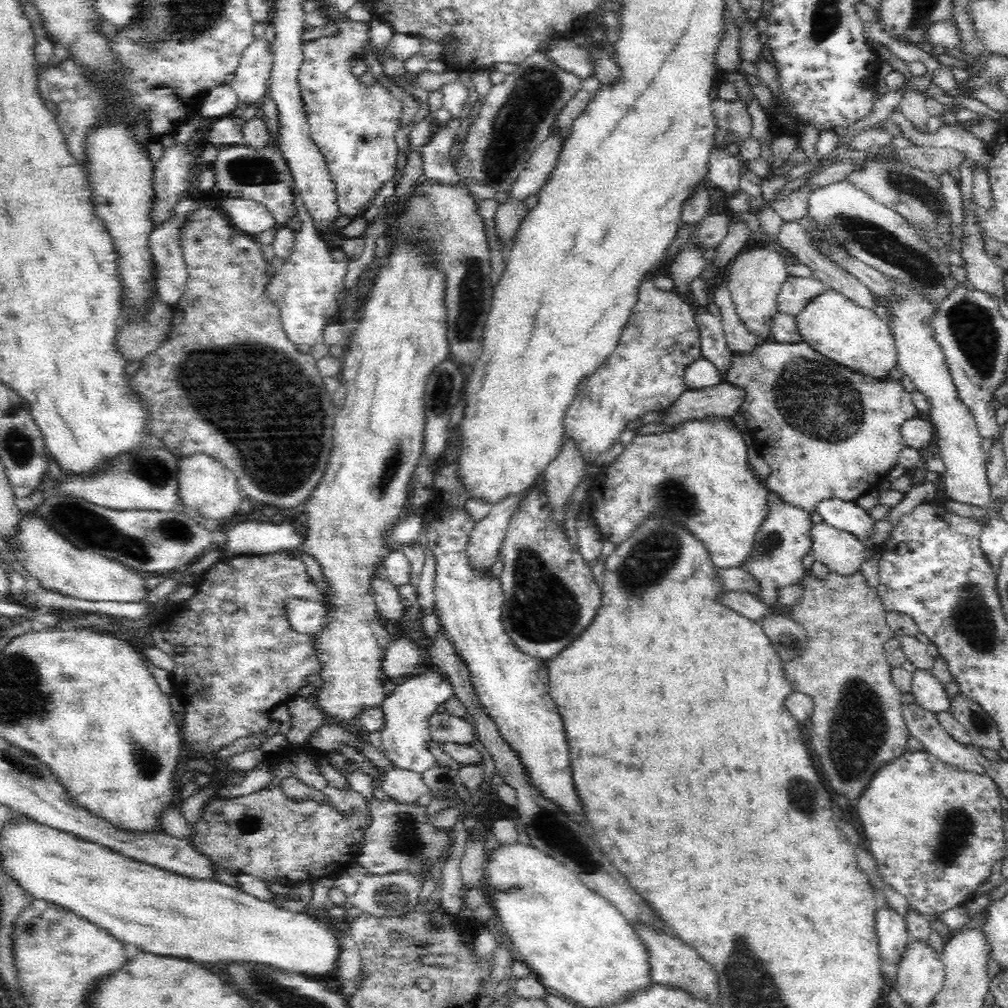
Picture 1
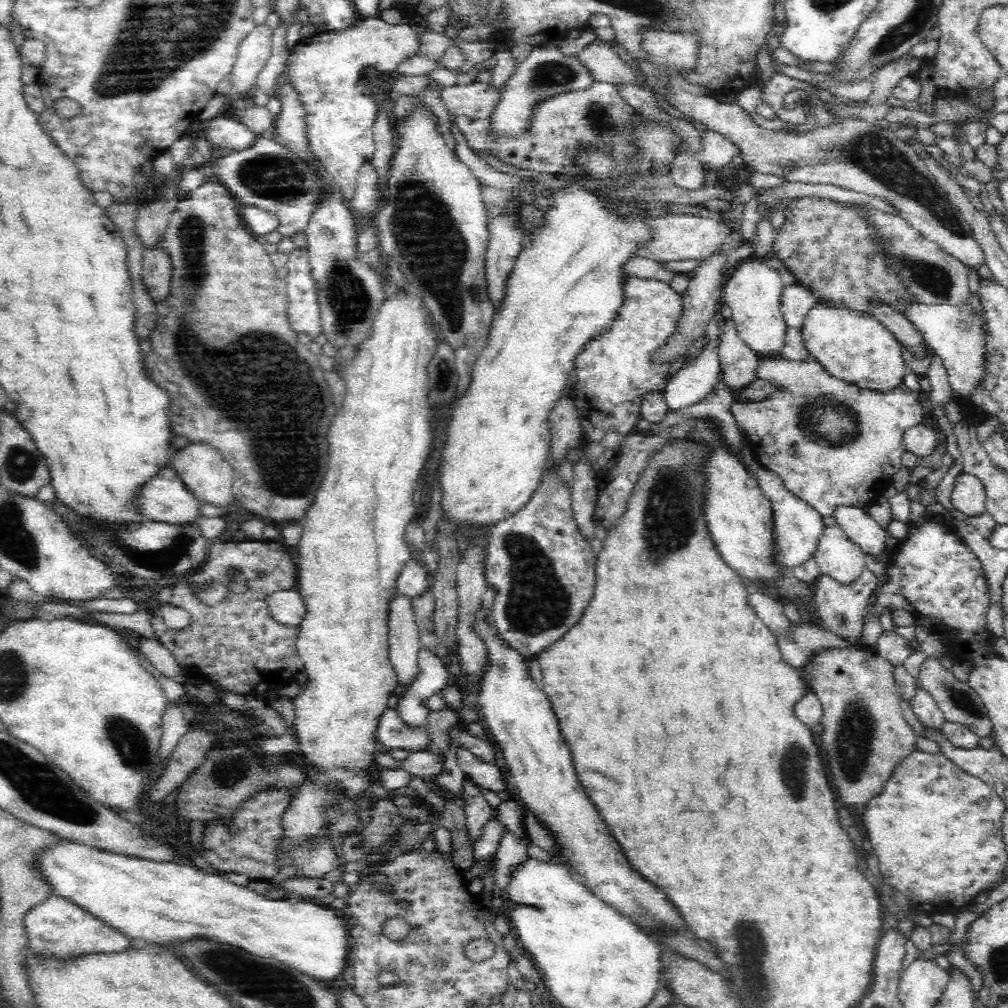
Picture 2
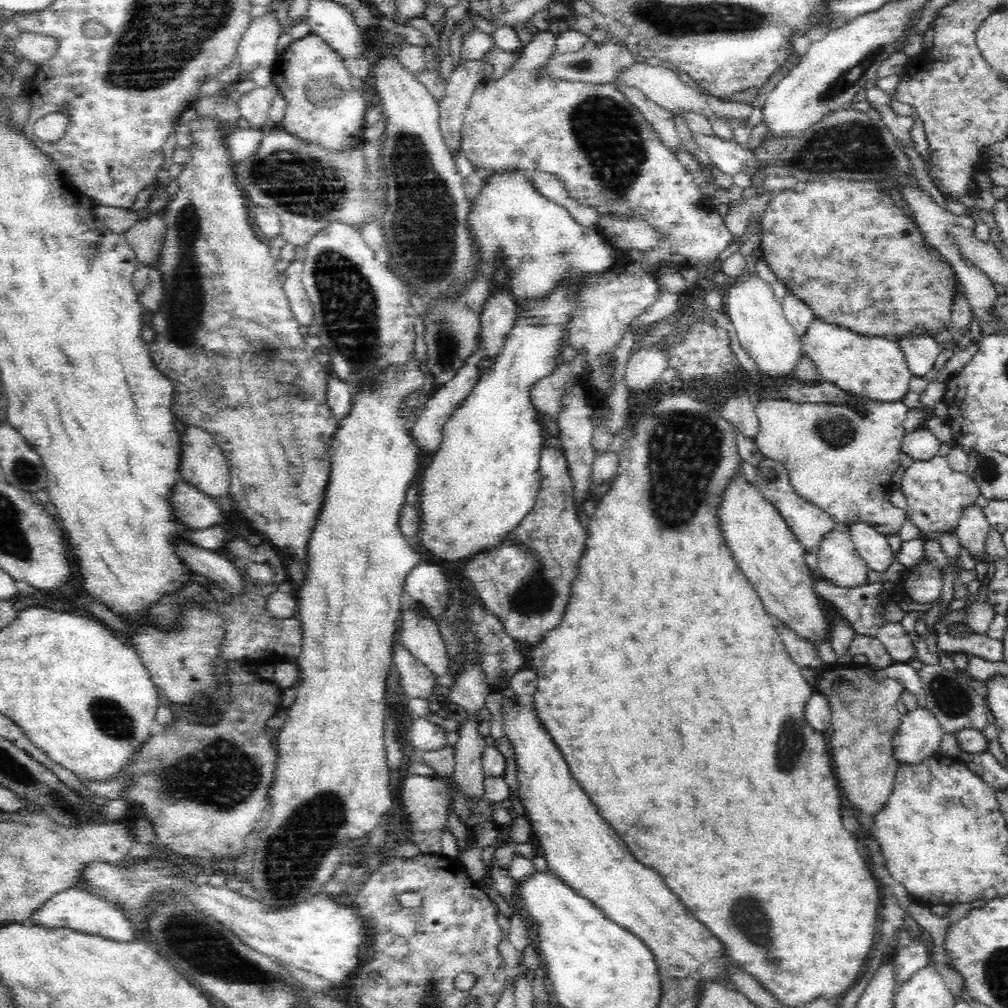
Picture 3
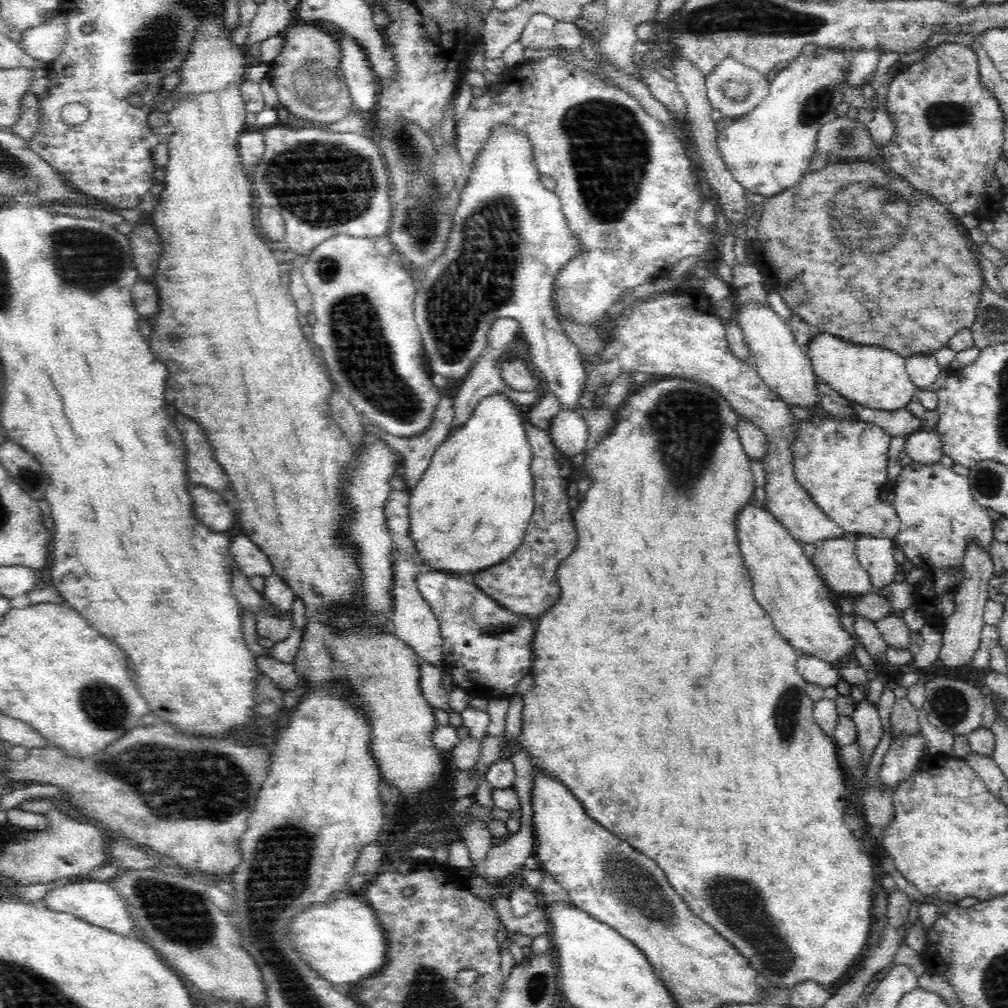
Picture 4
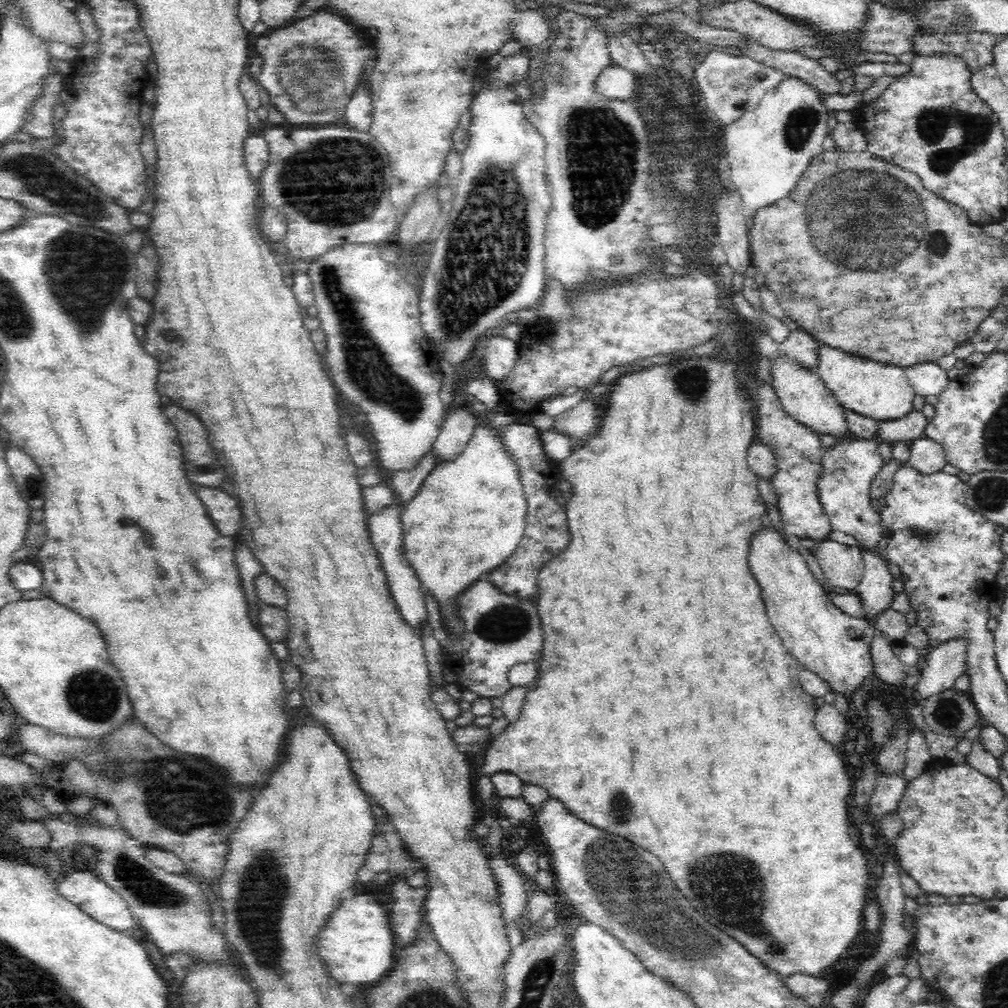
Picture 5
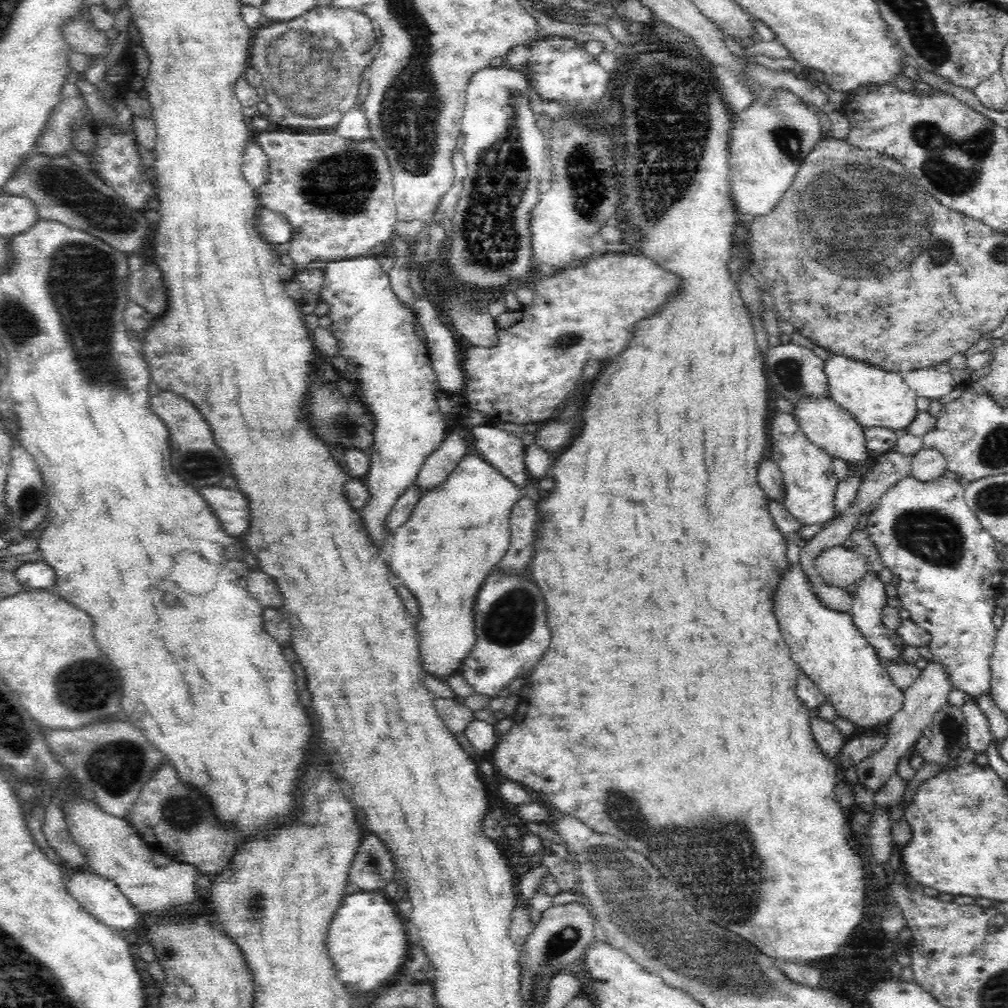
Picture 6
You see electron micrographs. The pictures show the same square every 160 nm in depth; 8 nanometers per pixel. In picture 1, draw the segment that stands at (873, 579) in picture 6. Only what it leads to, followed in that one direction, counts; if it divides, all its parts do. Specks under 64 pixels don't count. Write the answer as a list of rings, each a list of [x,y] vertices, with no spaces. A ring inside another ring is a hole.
[[[825,499],[818,502],[814,512],[818,513],[826,524],[851,532],[860,540],[866,540],[874,530],[875,521],[854,501]]]

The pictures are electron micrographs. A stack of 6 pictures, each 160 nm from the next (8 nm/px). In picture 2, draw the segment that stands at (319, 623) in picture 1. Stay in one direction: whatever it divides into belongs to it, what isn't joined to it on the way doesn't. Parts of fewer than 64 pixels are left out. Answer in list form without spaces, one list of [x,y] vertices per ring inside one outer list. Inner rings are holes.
[[[298,589],[273,592],[267,598],[267,605],[272,618],[289,627],[299,627],[307,615],[307,606]]]

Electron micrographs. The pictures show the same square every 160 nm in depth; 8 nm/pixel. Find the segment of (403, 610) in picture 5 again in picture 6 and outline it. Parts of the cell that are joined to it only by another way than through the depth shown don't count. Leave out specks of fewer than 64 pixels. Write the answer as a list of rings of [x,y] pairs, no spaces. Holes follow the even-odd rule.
[[[356,256],[356,258],[340,258],[340,260],[328,261],[326,266],[323,268],[324,282],[319,290],[319,300],[328,305],[328,312],[326,315],[331,319],[330,332],[334,335],[337,340],[338,351],[336,356],[345,360],[345,367],[343,370],[339,370],[339,374],[346,378],[346,380],[352,380],[356,382],[360,388],[360,394],[357,392],[357,396],[360,401],[364,403],[364,406],[372,415],[374,419],[374,436],[373,446],[370,450],[370,469],[367,473],[367,479],[364,480],[364,484],[368,487],[372,498],[370,502],[364,506],[363,522],[365,523],[366,530],[368,531],[370,539],[376,545],[376,548],[382,549],[387,540],[392,540],[392,532],[387,528],[387,520],[394,510],[396,502],[400,499],[400,495],[411,486],[417,477],[419,476],[420,470],[428,459],[435,451],[439,450],[439,447],[443,444],[444,438],[446,437],[446,422],[444,421],[444,413],[438,409],[437,394],[441,391],[441,386],[438,384],[437,374],[434,372],[431,358],[429,357],[429,350],[424,342],[424,338],[416,333],[416,314],[415,310],[409,304],[406,305],[403,300],[396,296],[394,290],[391,287],[390,275],[388,272],[384,272],[382,268],[379,256]]]

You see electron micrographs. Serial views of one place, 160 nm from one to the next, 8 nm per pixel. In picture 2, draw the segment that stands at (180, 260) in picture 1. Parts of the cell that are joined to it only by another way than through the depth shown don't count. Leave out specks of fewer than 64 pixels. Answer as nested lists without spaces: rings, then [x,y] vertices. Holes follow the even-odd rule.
[[[164,247],[145,250],[142,276],[147,291],[156,302],[163,301],[172,292],[173,264]]]

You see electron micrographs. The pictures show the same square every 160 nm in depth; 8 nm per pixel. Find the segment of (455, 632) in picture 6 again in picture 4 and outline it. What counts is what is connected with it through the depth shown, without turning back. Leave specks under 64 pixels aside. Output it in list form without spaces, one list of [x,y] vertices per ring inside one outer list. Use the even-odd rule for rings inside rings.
[[[504,392],[485,396],[464,424],[448,432],[430,467],[410,495],[410,536],[429,568],[469,578],[474,572],[508,558],[522,544],[535,510],[534,452],[525,429],[526,410]]]

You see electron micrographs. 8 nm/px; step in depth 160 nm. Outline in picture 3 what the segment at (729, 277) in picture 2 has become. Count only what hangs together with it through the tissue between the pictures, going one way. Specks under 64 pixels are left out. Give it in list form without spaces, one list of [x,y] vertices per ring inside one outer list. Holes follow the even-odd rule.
[[[758,274],[740,276],[724,296],[724,312],[732,321],[741,348],[754,360],[763,377],[791,378],[796,362],[802,356],[801,338],[783,313],[783,306],[774,297],[774,289]]]

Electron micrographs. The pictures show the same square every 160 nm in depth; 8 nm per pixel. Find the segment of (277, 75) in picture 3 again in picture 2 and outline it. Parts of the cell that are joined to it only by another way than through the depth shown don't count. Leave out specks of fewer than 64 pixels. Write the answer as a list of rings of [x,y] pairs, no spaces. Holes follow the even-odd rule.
[[[379,16],[376,18],[358,18],[352,27],[340,31],[314,32],[307,31],[302,40],[296,44],[289,56],[289,75],[292,84],[300,95],[307,112],[307,135],[311,142],[313,154],[323,168],[324,177],[340,194],[344,203],[348,204],[356,194],[360,169],[372,162],[376,152],[374,139],[374,123],[381,110],[374,96],[362,91],[358,86],[360,73],[367,66],[376,66],[380,72],[392,72],[419,51],[418,33],[407,24],[386,24]]]

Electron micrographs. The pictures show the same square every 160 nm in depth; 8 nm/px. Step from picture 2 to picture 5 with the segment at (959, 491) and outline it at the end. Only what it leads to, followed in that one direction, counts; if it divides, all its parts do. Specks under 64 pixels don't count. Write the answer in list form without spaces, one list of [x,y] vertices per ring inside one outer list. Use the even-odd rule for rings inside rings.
[[[965,636],[948,638],[925,659],[924,668],[915,685],[918,705],[926,698],[954,688],[958,676],[967,672],[969,640]]]

